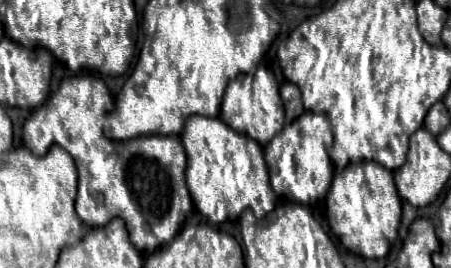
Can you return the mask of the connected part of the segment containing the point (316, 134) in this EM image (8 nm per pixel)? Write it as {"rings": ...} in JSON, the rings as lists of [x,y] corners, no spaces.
{"rings":[[[311,111],[297,117],[293,123],[285,125],[283,131],[265,145],[265,161],[269,167],[271,187],[279,197],[311,205],[325,197],[333,177],[333,165],[329,159],[329,145],[333,141],[331,125],[325,115],[315,115]]]}

